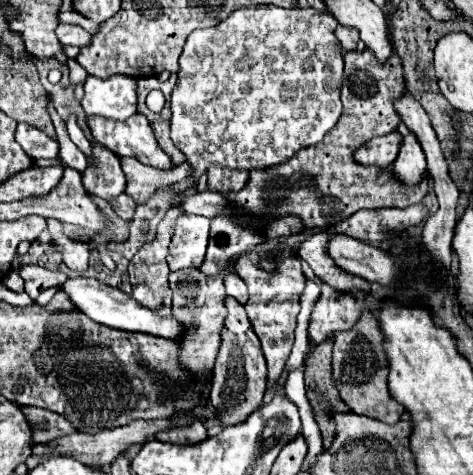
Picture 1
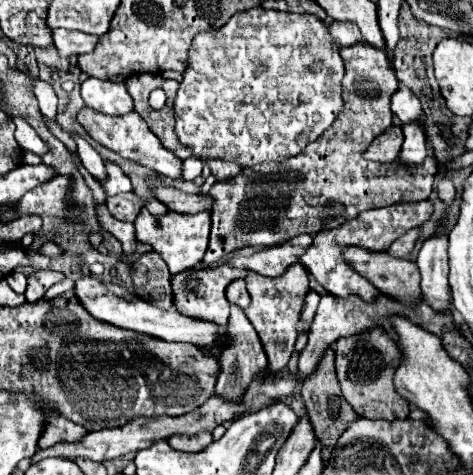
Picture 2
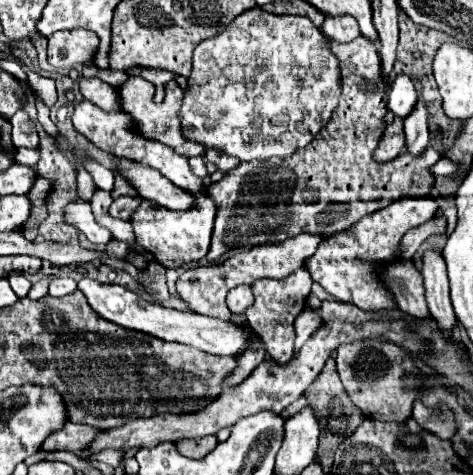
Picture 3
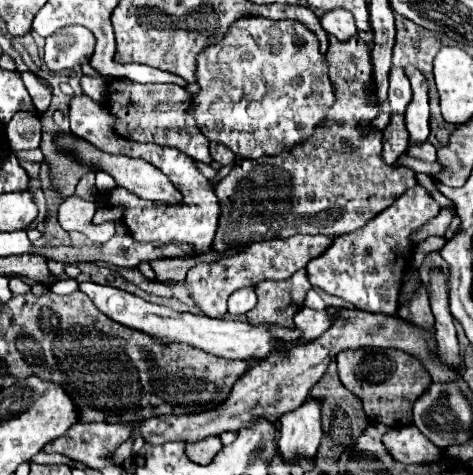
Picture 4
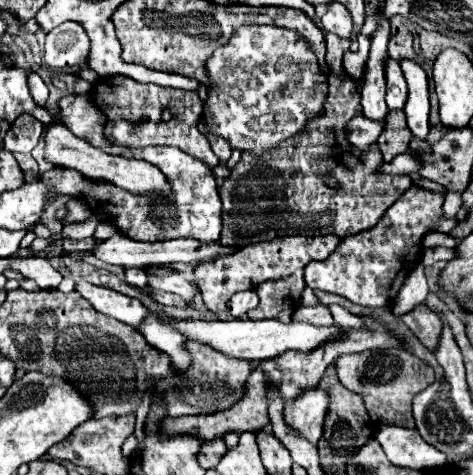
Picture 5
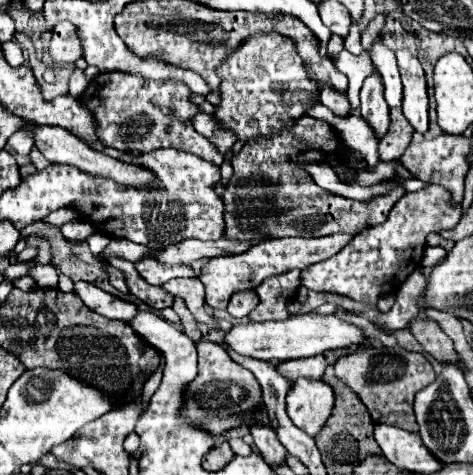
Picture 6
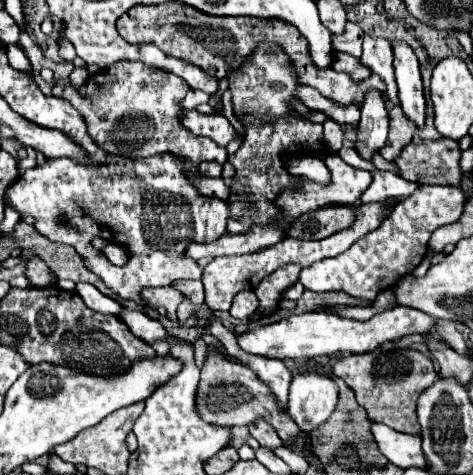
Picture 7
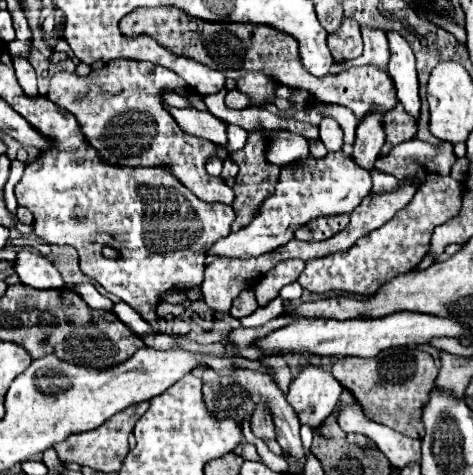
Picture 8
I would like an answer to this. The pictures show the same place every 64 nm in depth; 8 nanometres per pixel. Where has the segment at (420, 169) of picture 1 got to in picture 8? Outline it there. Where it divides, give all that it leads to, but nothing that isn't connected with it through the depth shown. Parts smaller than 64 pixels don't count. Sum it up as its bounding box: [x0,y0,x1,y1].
[388,32,420,118]

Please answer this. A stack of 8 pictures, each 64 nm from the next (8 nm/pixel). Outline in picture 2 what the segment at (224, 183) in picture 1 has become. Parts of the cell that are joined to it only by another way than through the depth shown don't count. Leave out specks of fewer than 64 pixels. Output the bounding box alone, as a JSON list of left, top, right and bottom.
[206,160,242,182]

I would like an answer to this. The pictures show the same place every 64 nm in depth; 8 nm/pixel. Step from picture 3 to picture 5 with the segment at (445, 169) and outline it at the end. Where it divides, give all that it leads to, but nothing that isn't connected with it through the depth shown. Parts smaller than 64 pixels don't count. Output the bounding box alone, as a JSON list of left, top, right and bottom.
[380,152,422,174]

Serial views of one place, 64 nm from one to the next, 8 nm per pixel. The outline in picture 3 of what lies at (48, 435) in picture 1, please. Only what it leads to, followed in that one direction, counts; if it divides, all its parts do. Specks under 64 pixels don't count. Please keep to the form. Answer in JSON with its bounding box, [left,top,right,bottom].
[42,422,96,458]

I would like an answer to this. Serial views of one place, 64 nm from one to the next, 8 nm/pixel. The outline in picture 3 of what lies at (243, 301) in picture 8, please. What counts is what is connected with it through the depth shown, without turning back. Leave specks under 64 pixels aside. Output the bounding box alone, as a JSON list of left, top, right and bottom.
[228,286,254,314]

